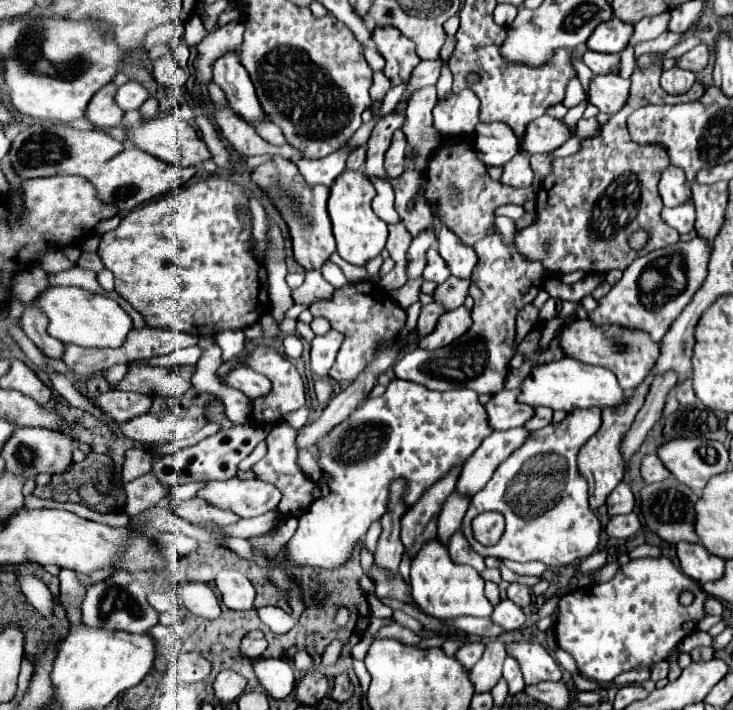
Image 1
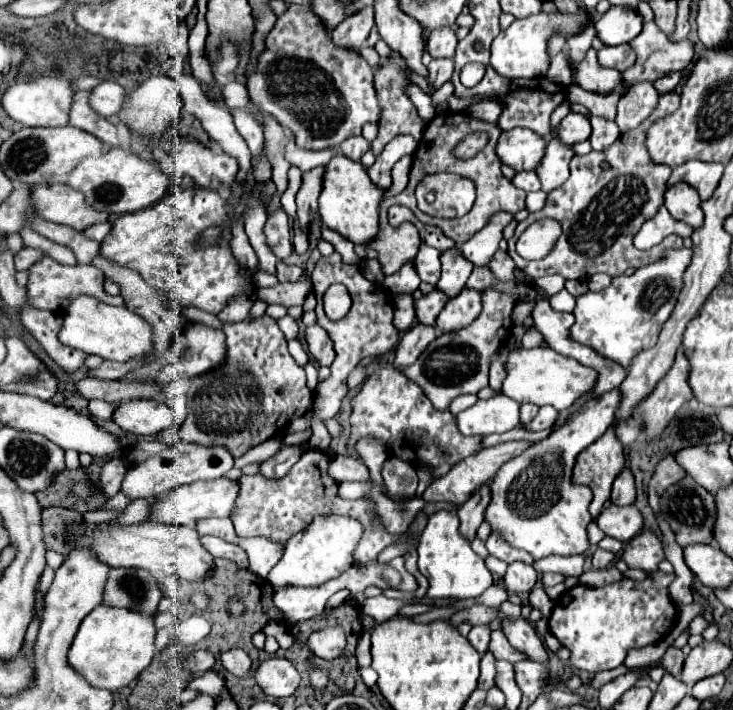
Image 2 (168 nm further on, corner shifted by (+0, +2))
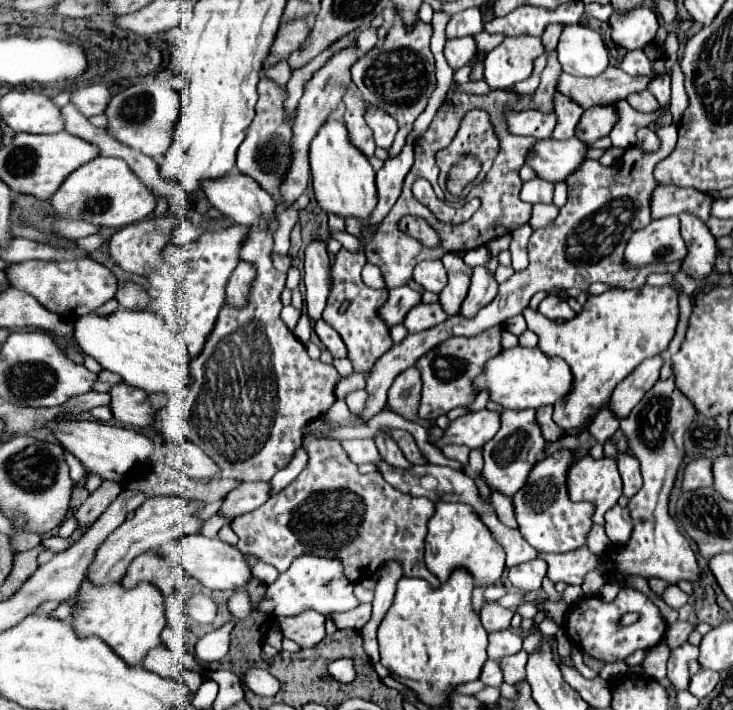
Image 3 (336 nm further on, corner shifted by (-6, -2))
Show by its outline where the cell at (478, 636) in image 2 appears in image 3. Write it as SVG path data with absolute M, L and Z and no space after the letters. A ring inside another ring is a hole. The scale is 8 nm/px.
M486 603L480 611L480 619L482 619L482 627L486 629L486 633L496 633L500 629L506 629L510 625L510 619L512 619L512 611L506 609L506 607L500 607L496 603Z

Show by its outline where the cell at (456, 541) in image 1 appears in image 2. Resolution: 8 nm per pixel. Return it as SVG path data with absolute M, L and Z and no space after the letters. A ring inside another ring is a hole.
M494 479L486 481L484 485L480 485L470 497L468 501L458 509L458 517L460 517L460 529L462 529L462 535L466 539L474 539L476 535L476 529L480 527L480 523L484 521L484 511L486 507L490 505L490 485L492 485Z

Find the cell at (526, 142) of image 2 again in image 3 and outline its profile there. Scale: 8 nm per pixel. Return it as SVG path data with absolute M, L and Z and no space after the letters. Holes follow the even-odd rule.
M576 137L566 139L566 141L556 141L556 139L536 141L532 153L528 153L528 165L532 165L532 169L536 171L536 175L540 179L564 181L584 161L584 153L586 153L586 145L582 141L578 141Z

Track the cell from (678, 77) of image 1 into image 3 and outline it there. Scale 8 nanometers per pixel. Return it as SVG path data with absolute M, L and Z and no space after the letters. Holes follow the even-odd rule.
M662 75L660 79L654 79L652 85L648 85L648 91L656 97L660 105L666 105L671 100L671 77Z

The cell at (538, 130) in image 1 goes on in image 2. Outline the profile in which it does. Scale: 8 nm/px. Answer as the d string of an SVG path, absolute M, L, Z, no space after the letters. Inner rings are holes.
M568 113L562 119L562 125L558 129L558 135L562 137L562 141L566 141L566 145L586 141L590 137L590 133L592 133L590 119L586 115L580 115L580 113Z

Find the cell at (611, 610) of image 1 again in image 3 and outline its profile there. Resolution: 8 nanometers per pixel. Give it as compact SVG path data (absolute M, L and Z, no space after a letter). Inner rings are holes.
M622 589L620 595L612 603L606 603L596 595L584 595L578 603L570 605L564 629L566 629L566 635L586 655L590 655L592 659L604 661L604 663L612 663L612 661L624 661L638 649L654 647L662 639L662 635L666 631L666 623L664 623L662 615L658 615L658 607L646 595L642 595L640 591L634 591L634 589ZM628 611L638 611L640 619L638 619L638 623L624 627L620 623L620 619Z

